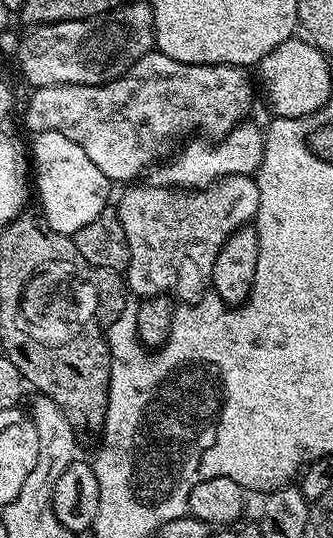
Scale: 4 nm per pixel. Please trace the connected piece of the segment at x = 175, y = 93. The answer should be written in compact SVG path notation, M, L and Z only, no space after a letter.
M150 52L148 54L144 54L141 59L133 66L133 69L129 71L128 74L125 75L123 78L117 78L113 82L107 82L103 86L84 86L83 84L59 84L58 86L39 86L36 87L32 91L33 95L29 98L29 103L25 106L25 122L27 125L30 126L30 131L32 131L33 134L38 134L39 132L63 132L63 136L67 136L67 140L75 140L75 144L79 144L79 148L83 148L83 152L87 152L87 156L90 160L92 160L95 165L99 168L99 172L103 172L103 176L107 176L110 180L110 183L117 184L117 182L125 182L124 184L132 183L134 180L140 179L137 178L140 176L141 173L144 172L145 169L148 168L149 165L152 167L154 163L158 161L156 160L157 157L160 156L161 153L165 150L165 145L168 144L169 141L172 140L172 138L181 138L184 139L186 136L184 134L189 134L192 132L192 130L197 130L201 126L201 130L206 139L209 140L220 140L225 137L226 134L230 134L233 129L235 129L236 126L241 125L242 122L246 121L247 115L245 114L248 112L249 109L253 106L253 90L255 94L255 82L254 79L251 77L250 71L246 69L246 67L243 66L228 66L227 64L183 64L179 60L171 60L171 56L163 56L162 54L158 54L156 52Z

